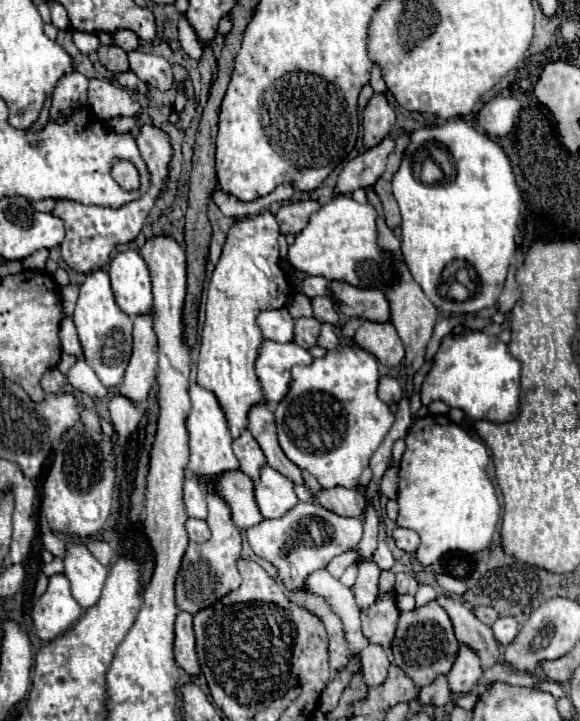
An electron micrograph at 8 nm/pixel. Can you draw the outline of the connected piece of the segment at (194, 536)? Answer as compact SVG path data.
M189 519L189 521L185 523L185 529L187 529L187 533L189 533L189 541L203 543L203 541L207 541L207 539L211 537L207 523L201 521L201 519Z

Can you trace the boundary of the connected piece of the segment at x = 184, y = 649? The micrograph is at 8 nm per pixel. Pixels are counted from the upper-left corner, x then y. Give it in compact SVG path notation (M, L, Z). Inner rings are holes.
M177 613L175 619L175 661L187 675L201 675L197 651L195 651L195 633L193 633L193 615Z

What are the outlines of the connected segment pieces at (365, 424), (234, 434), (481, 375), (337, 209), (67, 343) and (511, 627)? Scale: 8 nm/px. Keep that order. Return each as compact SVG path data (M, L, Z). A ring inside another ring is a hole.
M351 343L337 353L329 351L323 359L315 359L307 367L293 367L291 375L291 389L275 407L277 435L283 453L297 467L309 471L325 489L337 485L347 489L355 487L361 471L369 465L371 455L395 421L389 405L377 397L377 359ZM287 417L307 419L305 427L297 425L293 429Z
M267 211L255 219L243 219L239 223L235 223L231 229L229 229L229 235L227 235L227 243L223 247L223 253L221 253L221 259L213 271L213 277L211 277L211 283L209 283L209 293L207 293L207 317L205 317L205 325L203 325L203 333L201 333L201 351L199 351L199 365L197 365L197 383L211 391L217 399L219 399L219 405L223 407L223 413L227 415L227 425L229 425L229 431L231 431L231 439L237 439L245 429L247 429L247 415L251 411L251 407L255 407L255 403L265 403L263 399L263 387L259 387L259 379L255 375L255 359L259 357L259 347L263 343L263 335L259 331L259 325L257 325L257 315L261 309L279 309L279 307L285 307L287 305L287 299L291 295L291 287L287 283L287 277L283 273L283 269L279 267L279 245L277 245L277 237L279 237L279 225L277 225L277 219Z
M467 331L463 337L447 335L435 355L435 365L431 377L421 385L421 401L429 405L431 401L443 401L449 407L461 407L473 421L487 419L495 423L505 423L519 413L519 371L521 365L507 351L507 345L497 337L487 337L481 331Z
M339 195L333 201L329 201L327 205L323 205L311 217L309 225L299 235L295 235L295 243L289 247L289 263L295 269L305 271L307 275L323 275L331 281L343 281L343 283L351 283L353 287L377 289L377 291L387 291L387 287L391 287L395 283L395 279L399 277L399 273L395 271L395 257L389 255L387 251L383 251L377 243L375 207L371 207L371 203L361 205L349 195Z
M63 315L61 325L59 325L59 341L61 341L61 351L63 353L75 355L75 357L81 357L83 355L83 349L81 349L77 331L75 331L75 323L67 315Z
M499 617L493 625L493 633L501 645L509 645L519 633L519 623L515 617Z

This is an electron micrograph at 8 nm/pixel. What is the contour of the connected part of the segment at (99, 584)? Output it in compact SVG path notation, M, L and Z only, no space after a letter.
M69 545L65 557L65 575L71 583L71 593L81 607L89 609L99 601L107 577L107 567L103 567L85 545Z

